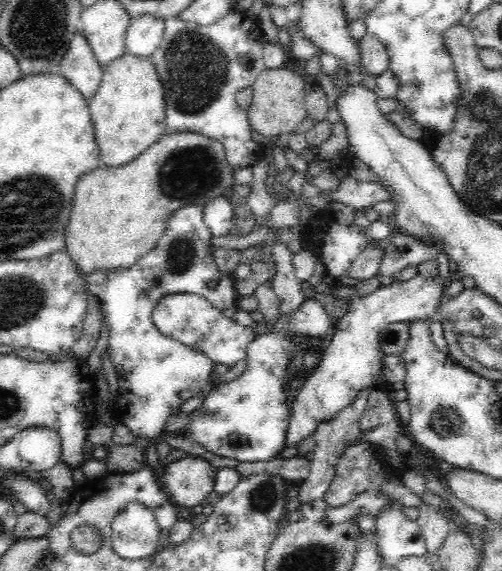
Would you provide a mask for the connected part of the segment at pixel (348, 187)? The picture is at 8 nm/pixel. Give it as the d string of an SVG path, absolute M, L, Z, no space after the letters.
M349 176L341 182L341 188L337 192L327 192L327 198L347 204L355 210L367 210L381 200L389 200L389 192L385 192L385 188L377 182L359 182Z

